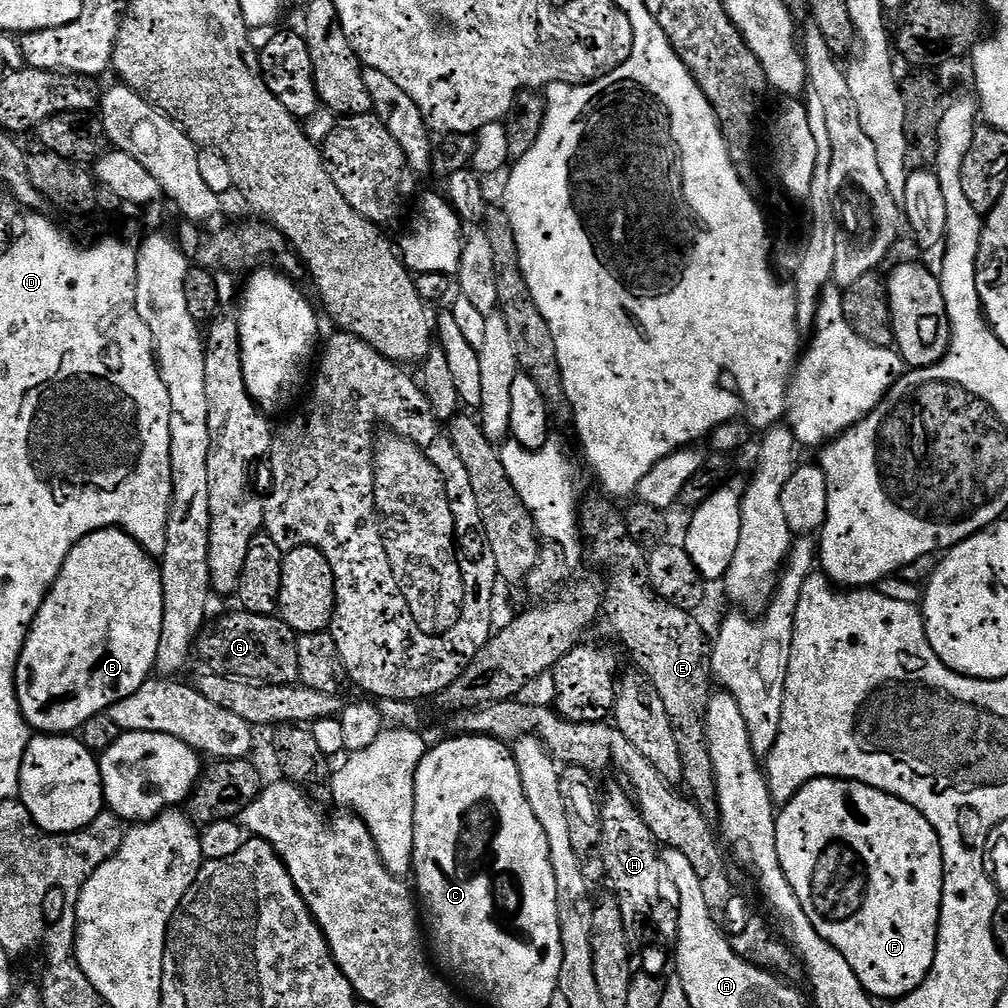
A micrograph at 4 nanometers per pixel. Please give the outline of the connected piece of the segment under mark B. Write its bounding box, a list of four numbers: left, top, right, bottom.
[16,528,164,734]

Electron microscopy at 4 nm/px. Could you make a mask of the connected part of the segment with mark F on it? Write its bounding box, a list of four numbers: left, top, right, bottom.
[776,776,944,1002]

